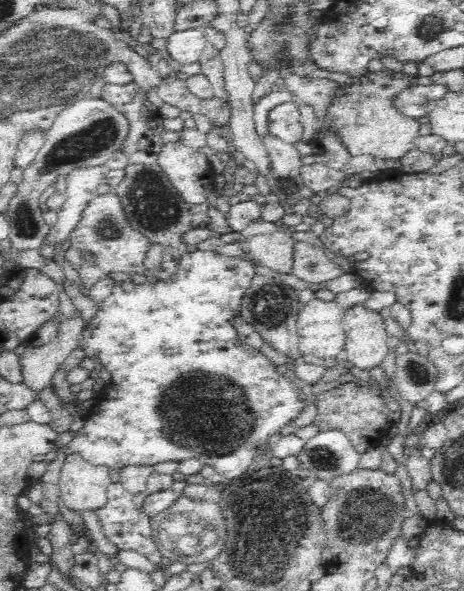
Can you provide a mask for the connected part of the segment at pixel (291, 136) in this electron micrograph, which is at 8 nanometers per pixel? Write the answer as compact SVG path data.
M296 99L284 102L268 112L267 134L287 144L301 140L301 113Z

